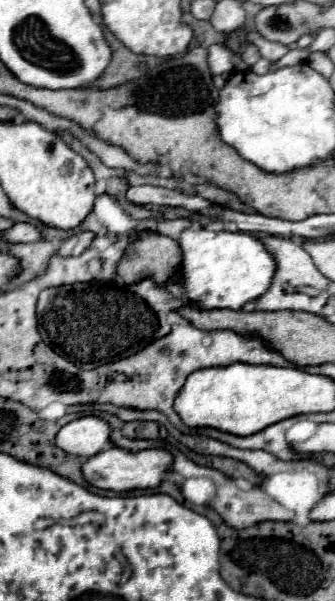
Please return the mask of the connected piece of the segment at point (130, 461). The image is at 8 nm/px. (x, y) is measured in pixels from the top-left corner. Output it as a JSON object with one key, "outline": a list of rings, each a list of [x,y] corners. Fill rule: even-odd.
{"outline":[[[109,446],[95,456],[87,458],[81,466],[81,474],[87,484],[101,488],[101,490],[113,490],[113,492],[129,492],[137,488],[153,488],[161,482],[161,474],[171,466],[173,458],[165,450],[141,450],[141,452],[127,452],[117,446]]]}

